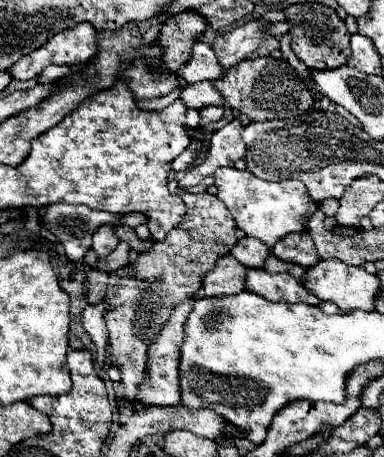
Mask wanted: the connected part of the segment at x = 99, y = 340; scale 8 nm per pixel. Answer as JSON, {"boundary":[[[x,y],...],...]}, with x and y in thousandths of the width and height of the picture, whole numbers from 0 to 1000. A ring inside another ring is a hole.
{"boundary":[[[263,661],[253,670],[227,670],[216,678],[216,718],[227,731],[247,744],[253,779],[247,790],[266,801],[271,794],[273,753],[279,753],[279,713],[268,700],[268,683],[279,678],[279,665]]]}

